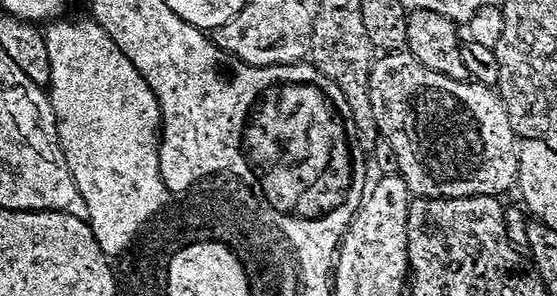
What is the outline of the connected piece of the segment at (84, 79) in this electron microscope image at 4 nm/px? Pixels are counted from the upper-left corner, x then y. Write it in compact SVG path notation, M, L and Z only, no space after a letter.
M91 19L64 20L53 20L47 26L49 29L43 30L46 51L50 51L50 104L58 122L60 149L82 199L86 199L87 223L100 250L114 251L127 241L128 233L134 232L133 227L146 216L146 211L151 211L156 205L167 206L170 201L168 188L160 174L160 108L146 79L138 75L134 63L122 55L102 26Z

